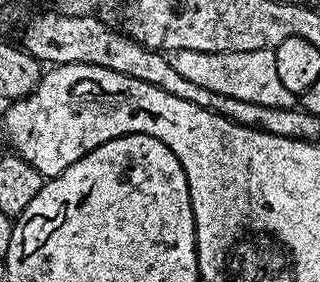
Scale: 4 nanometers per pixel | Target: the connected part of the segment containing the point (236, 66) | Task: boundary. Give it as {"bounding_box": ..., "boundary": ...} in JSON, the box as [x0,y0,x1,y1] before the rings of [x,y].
{"bounding_box":[170,49,297,109],"boundary":[[[176,49],[170,54],[170,59],[173,67],[177,67],[177,72],[185,75],[189,83],[198,83],[201,87],[211,85],[211,91],[235,99],[252,101],[258,105],[282,109],[296,108],[297,95],[281,84],[281,79],[277,76],[277,59],[272,50],[206,53],[193,49]]]}

